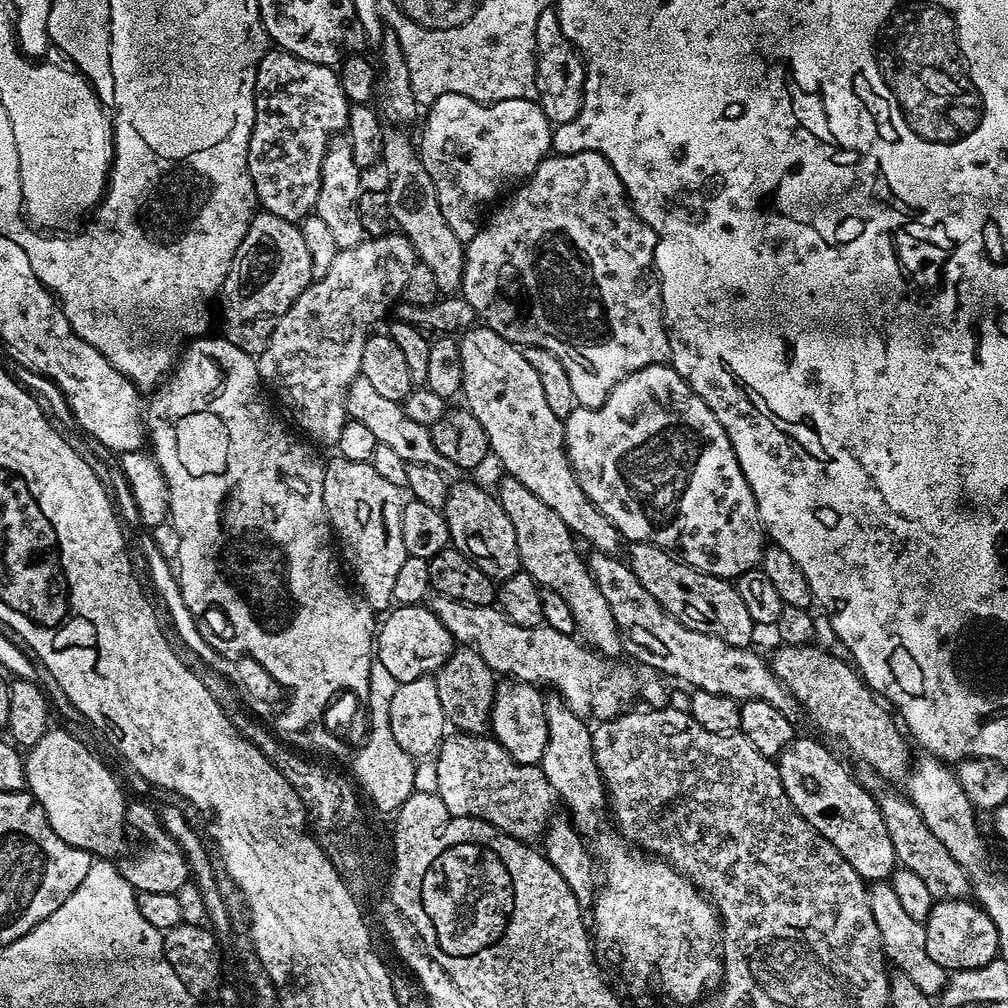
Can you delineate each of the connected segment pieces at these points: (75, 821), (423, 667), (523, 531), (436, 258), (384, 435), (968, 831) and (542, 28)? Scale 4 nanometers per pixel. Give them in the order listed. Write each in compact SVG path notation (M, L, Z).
M56 726L49 727L27 749L26 788L42 806L48 824L64 842L96 858L116 858L124 848L126 797L112 772L79 740Z
M419 603L401 604L393 607L388 614L381 624L379 621L374 632L374 659L382 662L389 674L394 674L397 684L410 683L418 676L434 674L447 662L454 651L454 641L450 630L446 630L431 607Z
M504 478L498 499L504 505L506 518L510 518L516 531L523 571L529 572L541 589L549 588L566 598L570 610L576 615L577 629L581 633L584 631L582 640L585 645L591 646L605 658L619 657L616 655L622 643L620 630L614 622L614 614L610 614L610 605L606 598L602 598L602 590L598 590L596 579L588 570L585 557L576 553L574 533L564 525L554 510L545 506L517 480Z
M388 126L381 134L382 165L388 171L386 191L392 219L395 227L414 246L419 263L434 270L434 278L438 278L441 293L455 293L459 289L460 279L464 277L465 245L456 237L454 230L450 230L446 218L442 218L434 182L430 182L430 174L426 174L426 166L420 161L420 153L413 137L411 140L399 130L399 127Z
M356 376L354 382L350 382L346 394L346 406L349 417L362 422L362 426L367 426L374 433L376 443L392 447L397 452L398 458L411 464L434 466L445 474L453 471L454 465L446 458L442 458L442 454L438 454L438 449L435 448L432 441L429 425L420 420L416 421L404 409L405 405L401 401L382 398L382 394L378 394L378 389L365 376Z
M931 754L921 755L921 760L911 765L910 785L912 793L910 799L912 805L922 814L926 826L950 850L950 854L960 863L960 868L967 876L972 870L978 870L980 852L986 847L985 841L980 840L980 832L976 829L977 809L972 807L970 798L962 790L962 786L956 781L956 773L943 760L937 760Z
M551 7L540 9L538 22L532 26L532 38L536 46L536 90L538 103L553 126L559 126L578 118L584 101L584 68L581 59L560 25Z

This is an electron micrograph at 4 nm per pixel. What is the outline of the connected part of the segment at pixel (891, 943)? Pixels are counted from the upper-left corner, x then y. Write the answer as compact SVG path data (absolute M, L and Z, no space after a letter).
M876 882L868 889L868 901L870 902L870 912L874 914L874 922L878 922L878 934L880 943L884 945L887 957L906 976L918 990L922 990L927 996L935 997L943 992L944 984L948 981L949 973L934 958L930 958L930 953L926 950L926 930L924 924L919 919L910 914L902 907L902 902L898 902L898 894L894 894L891 883Z

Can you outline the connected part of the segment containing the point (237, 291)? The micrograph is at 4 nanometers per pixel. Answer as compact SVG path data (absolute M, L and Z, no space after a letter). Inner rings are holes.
M257 211L230 262L228 273L224 275L224 287L218 296L220 320L224 323L222 329L224 339L242 351L250 353L253 358L259 358L262 350L268 348L270 334L282 318L282 314L290 310L298 294L302 294L302 290L308 287L313 279L310 252L306 250L306 240L302 238L299 227L291 220L278 218L273 212Z

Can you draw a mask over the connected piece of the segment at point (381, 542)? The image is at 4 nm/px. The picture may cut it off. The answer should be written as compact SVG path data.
M339 454L333 456L332 461L325 463L322 486L328 523L338 541L343 563L346 568L348 563L352 571L354 584L356 579L359 595L373 610L387 609L393 603L392 591L398 570L402 562L410 558L406 542L402 542L401 489L386 482L369 461L354 462Z

